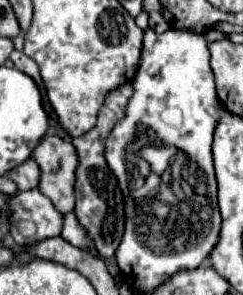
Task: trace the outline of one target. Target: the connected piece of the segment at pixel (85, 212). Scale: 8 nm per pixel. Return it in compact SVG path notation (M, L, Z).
M124 83L118 89L110 91L98 111L96 125L88 133L84 133L80 137L64 135L64 138L76 147L78 157L80 157L80 167L76 171L76 187L74 187L76 189L76 209L74 211L78 215L80 223L86 227L88 235L94 239L94 247L96 247L98 255L102 255L104 259L112 257L116 253L116 247L120 245L120 239L124 235L124 221L126 221L124 197L122 197L118 179L114 177L114 173L110 171L110 167L104 159L104 137L110 135L114 123L120 119L120 115L124 115L124 107L126 107L126 101L130 99L130 95L132 95L130 83Z

